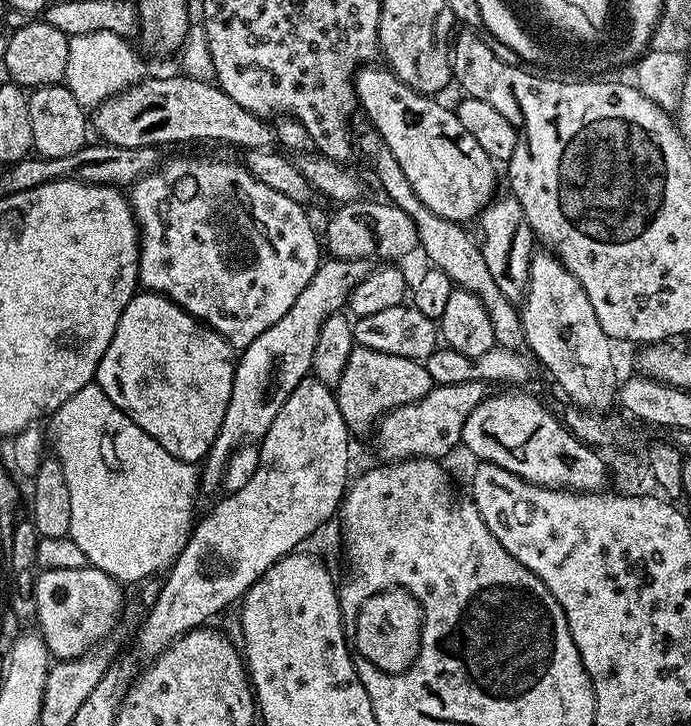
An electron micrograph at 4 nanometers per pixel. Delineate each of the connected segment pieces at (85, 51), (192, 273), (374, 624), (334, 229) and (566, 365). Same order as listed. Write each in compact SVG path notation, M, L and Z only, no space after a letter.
M110 30L68 37L68 61L63 83L85 109L95 109L104 100L145 79L144 64L128 44L131 43L125 37Z
M192 156L189 160L165 159L156 171L149 176L141 176L130 188L130 203L132 215L136 218L136 226L140 230L140 279L141 289L149 292L157 292L159 296L165 296L174 301L182 310L186 310L195 320L201 320L209 328L214 329L234 350L243 350L262 334L262 330L270 330L290 306L298 299L298 294L306 290L306 282L314 278L318 266L322 262L322 244L318 239L318 232L310 228L308 213L305 207L290 198L286 194L278 194L278 190L270 190L270 186L258 182L254 174L250 174L243 163L232 160L207 160L204 156Z
M390 588L367 595L359 608L358 630L352 633L355 651L374 662L384 673L402 673L420 652L421 606L403 588Z
M361 198L350 204L341 204L337 212L327 217L327 224L322 231L322 244L329 257L338 260L366 260L369 262L396 262L399 256L408 256L416 252L419 245L418 230L415 223L400 208L389 202L379 204L376 200Z
M551 254L533 255L530 266L530 278L528 290L524 293L522 307L519 309L521 325L524 327L527 351L540 359L540 364L556 379L556 384L569 396L571 403L586 412L598 412L601 414L609 411L611 404L618 400L618 379L616 380L616 364L612 361L613 341L598 326L598 317L594 315L594 306L590 306L590 298L586 298L586 290L566 270L566 266L560 261L559 256Z

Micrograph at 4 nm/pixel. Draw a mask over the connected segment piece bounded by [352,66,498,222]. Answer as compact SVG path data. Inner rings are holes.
M360 66L352 82L356 92L356 103L359 111L368 115L367 123L372 125L382 141L390 148L390 153L401 166L406 179L413 187L414 194L434 214L444 219L457 222L475 221L487 204L492 203L497 195L496 168L497 165L478 146L478 141L466 131L466 126L458 122L455 111L451 107L439 104L439 99L423 92L416 92L408 84L404 84L387 67Z

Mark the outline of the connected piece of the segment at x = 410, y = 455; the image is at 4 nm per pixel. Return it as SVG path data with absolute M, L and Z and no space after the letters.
M482 380L454 382L454 386L435 385L420 400L393 408L380 417L374 428L376 452L384 462L398 460L440 460L455 450L462 426L474 408L490 395L489 385Z

